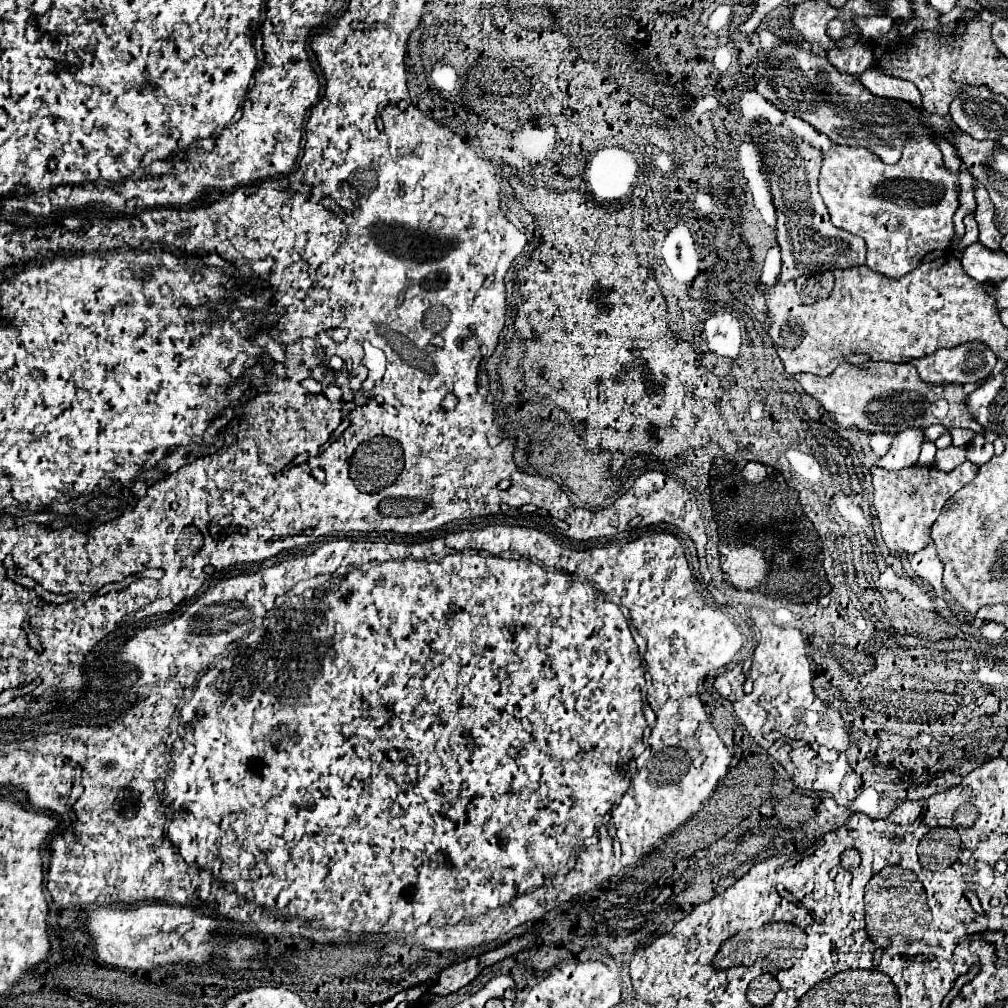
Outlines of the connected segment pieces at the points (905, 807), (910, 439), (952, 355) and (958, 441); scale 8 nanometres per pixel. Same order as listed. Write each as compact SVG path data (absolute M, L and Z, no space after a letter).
M903 801L893 809L891 815L921 815L923 801Z
M919 427L897 433L891 449L885 453L885 457L881 457L877 461L877 465L883 469L889 469L889 471L913 467L917 463L919 447L923 441L925 441L925 435L923 435L923 429L919 429Z
M969 341L969 343L957 345L953 349L939 349L933 355L927 355L923 359L911 359L911 363L917 367L917 373L925 383L943 383L943 385L961 383L961 385L967 385L967 383L985 381L991 375L993 367L997 363L997 357L985 343Z
M951 429L951 437L953 437L953 445L955 447L965 447L975 433L971 433L969 429Z

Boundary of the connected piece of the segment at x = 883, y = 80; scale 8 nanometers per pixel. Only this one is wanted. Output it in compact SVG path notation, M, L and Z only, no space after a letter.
M869 67L859 79L873 95L907 99L907 101L913 101L913 103L921 105L921 93L911 81L885 75L885 73L881 73L879 67Z

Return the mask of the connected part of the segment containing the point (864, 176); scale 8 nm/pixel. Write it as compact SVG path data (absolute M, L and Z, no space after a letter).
M915 127L913 131L913 137L909 139L909 143L905 143L903 147L903 155L899 159L899 163L895 165L885 165L875 153L871 153L869 149L863 149L863 147L843 147L843 145L835 145L825 157L823 157L823 165L821 165L821 175L819 175L819 193L829 209L829 215L831 215L831 221L835 227L839 229L845 229L857 237L863 237L865 243L867 243L867 267L877 271L877 273L883 273L891 279L899 279L907 273L911 273L919 263L923 263L923 259L929 255L929 257L941 257L945 255L947 247L949 247L949 241L953 239L953 215L957 211L957 199L959 199L959 191L955 191L955 175L951 175L945 167L943 167L943 155L939 151L939 147L933 143L933 139L929 137L929 131L927 129L921 129L921 127Z

